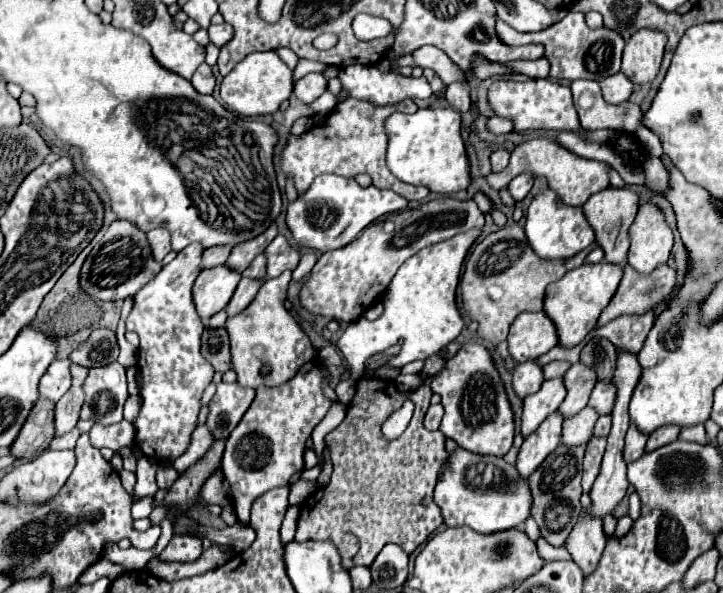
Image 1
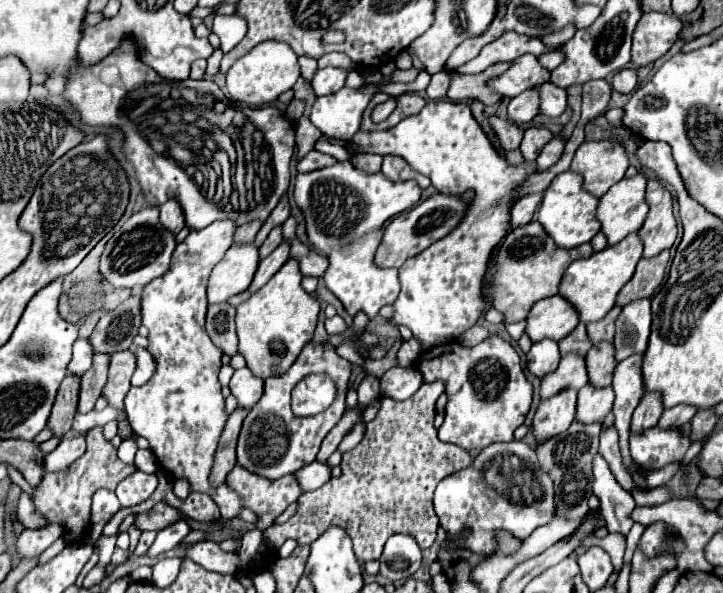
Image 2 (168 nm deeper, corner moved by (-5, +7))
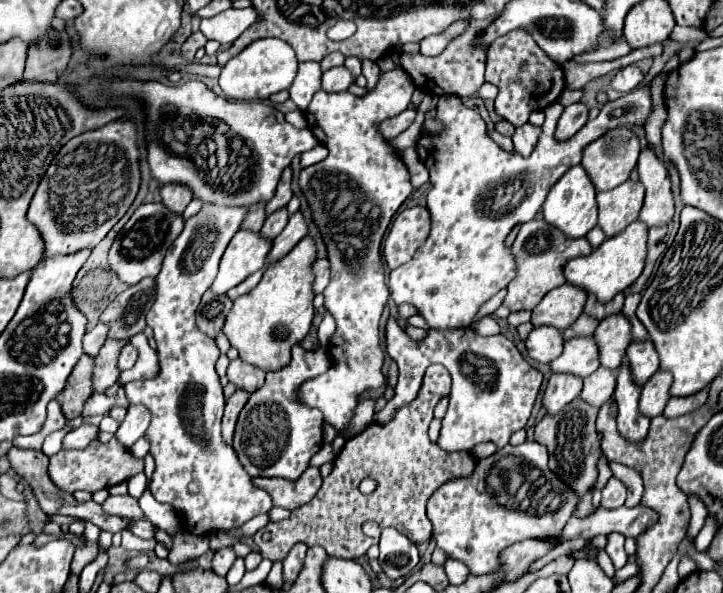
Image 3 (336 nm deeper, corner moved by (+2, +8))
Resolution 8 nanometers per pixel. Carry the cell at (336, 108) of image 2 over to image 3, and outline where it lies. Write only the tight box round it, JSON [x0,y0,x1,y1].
[299,70,415,436]

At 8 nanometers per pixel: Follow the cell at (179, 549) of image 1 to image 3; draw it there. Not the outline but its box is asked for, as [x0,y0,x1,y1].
[213,548,237,576]

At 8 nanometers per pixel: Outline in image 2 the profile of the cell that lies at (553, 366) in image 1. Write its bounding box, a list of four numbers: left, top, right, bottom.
[560,325,592,357]

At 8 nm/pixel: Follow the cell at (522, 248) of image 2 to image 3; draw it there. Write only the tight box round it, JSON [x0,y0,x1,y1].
[503,220,593,312]

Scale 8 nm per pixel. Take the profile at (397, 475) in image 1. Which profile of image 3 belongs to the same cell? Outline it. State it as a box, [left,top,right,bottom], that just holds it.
[253,364,475,562]

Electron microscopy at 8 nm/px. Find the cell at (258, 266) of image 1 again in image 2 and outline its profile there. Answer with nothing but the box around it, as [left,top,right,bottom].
[258,227,282,259]

